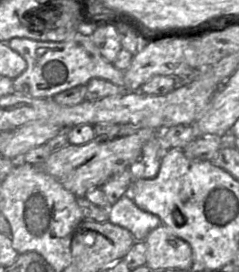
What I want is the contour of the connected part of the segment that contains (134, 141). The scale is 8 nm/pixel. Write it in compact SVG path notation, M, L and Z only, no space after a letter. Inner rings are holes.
M131 124L121 125L117 136L111 140L93 139L84 145L68 144L51 153L41 165L34 166L53 177L76 198L84 197L89 190L101 188L112 177L129 169L140 156L144 144L157 133L158 130L149 127L136 127Z

